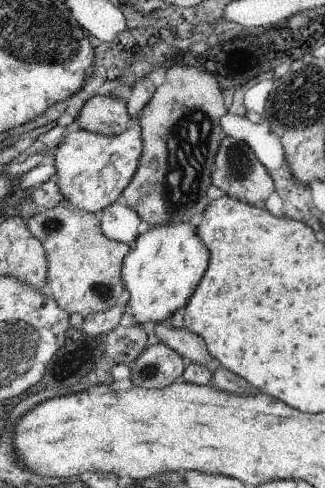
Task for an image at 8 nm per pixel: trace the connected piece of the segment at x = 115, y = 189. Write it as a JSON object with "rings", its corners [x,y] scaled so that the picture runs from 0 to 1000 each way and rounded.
{"rings":[[[428,242],[397,250],[397,262],[372,270],[366,279],[317,279],[292,270],[218,270],[194,287],[194,295],[169,299],[163,332],[169,332],[169,377],[182,381],[188,398],[218,414],[225,426],[298,439],[335,418],[348,418],[360,406],[372,406],[372,393],[403,373],[428,324],[440,311],[440,287],[434,287],[434,254]]]}

